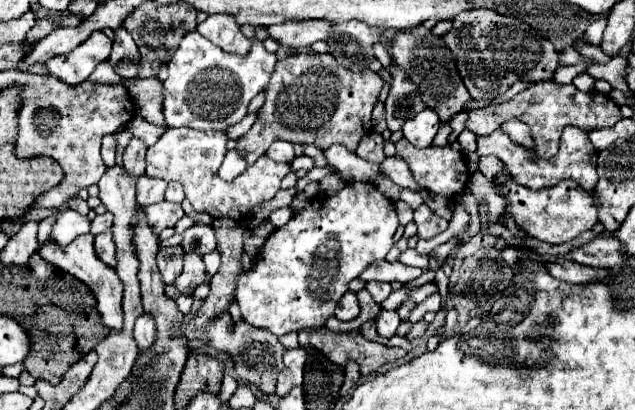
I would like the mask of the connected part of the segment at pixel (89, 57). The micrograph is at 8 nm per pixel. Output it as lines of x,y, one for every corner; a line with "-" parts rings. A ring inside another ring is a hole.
96,31
74,51
52,57
46,63
46,67
50,75
54,75
56,79
68,85
78,85
88,79
88,75
96,69
100,61
108,59
110,47
112,47
112,41
102,31

